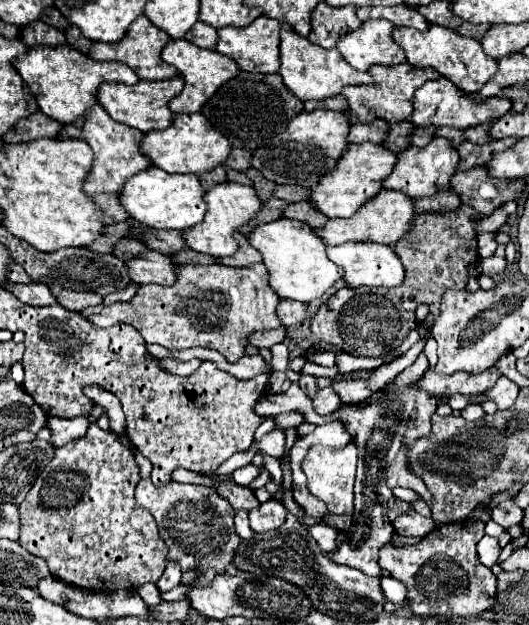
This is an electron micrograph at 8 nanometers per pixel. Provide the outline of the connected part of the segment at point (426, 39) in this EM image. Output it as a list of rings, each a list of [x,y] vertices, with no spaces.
[[[429,25],[429,29],[425,29],[425,31],[415,31],[409,27],[395,27],[393,39],[407,53],[407,61],[411,65],[437,69],[443,77],[453,81],[453,85],[457,85],[457,89],[461,89],[463,93],[469,93],[469,95],[475,95],[493,77],[495,69],[499,69],[497,59],[487,57],[483,53],[481,41],[477,41],[473,37],[463,37],[457,31],[441,27],[441,25]]]

